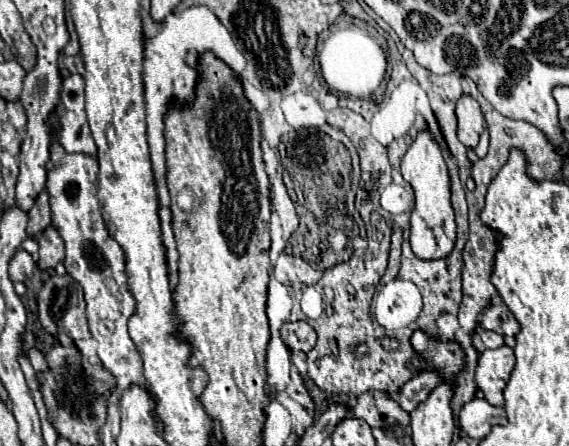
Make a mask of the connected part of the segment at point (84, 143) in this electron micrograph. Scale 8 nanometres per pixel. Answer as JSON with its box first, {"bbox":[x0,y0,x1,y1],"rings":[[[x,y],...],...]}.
{"bbox":[56,73,96,157],"rings":[[[72,73],[62,81],[62,95],[56,107],[56,117],[60,119],[60,127],[56,127],[56,135],[64,151],[96,157],[96,143],[92,139],[86,121],[82,75]]]}

